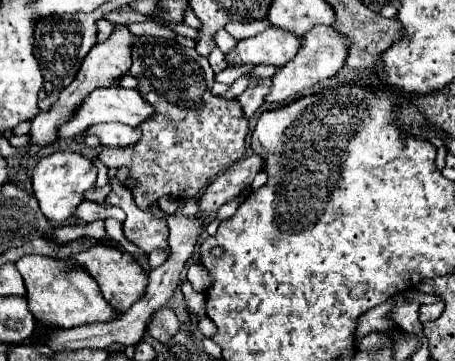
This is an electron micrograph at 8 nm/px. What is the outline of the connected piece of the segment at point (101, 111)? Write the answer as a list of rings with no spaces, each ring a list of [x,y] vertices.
[[[119,86],[99,88],[83,100],[83,106],[79,106],[79,110],[75,110],[75,114],[63,126],[57,128],[57,134],[59,134],[59,138],[73,138],[79,132],[83,132],[87,126],[99,124],[99,122],[121,122],[121,124],[127,124],[127,126],[137,126],[145,118],[149,118],[151,112],[153,112],[151,106],[141,98],[141,94],[137,90],[125,90],[125,88],[119,88]]]

